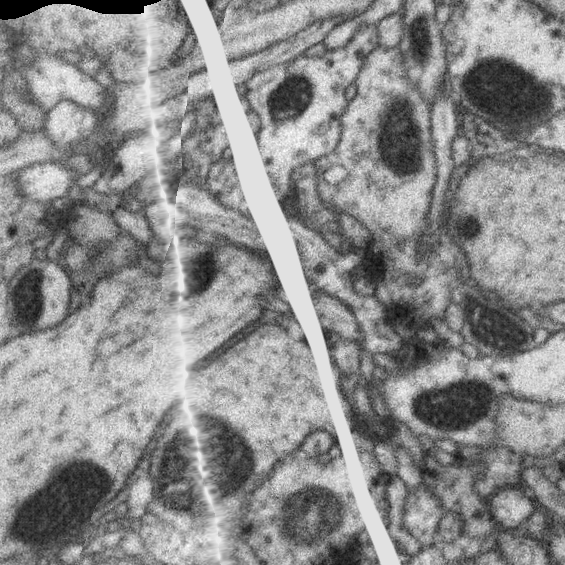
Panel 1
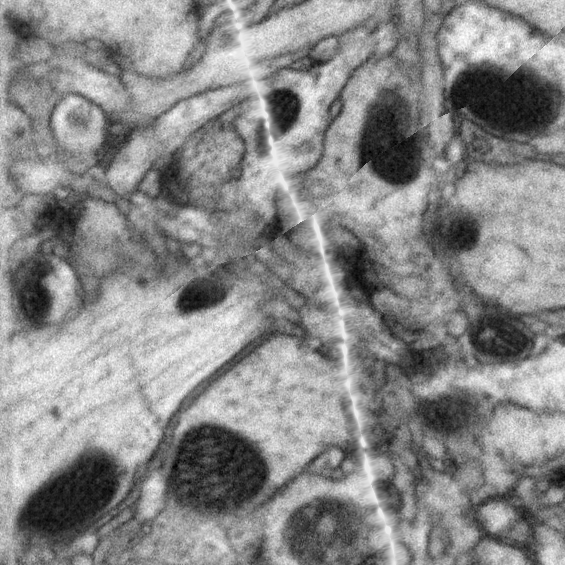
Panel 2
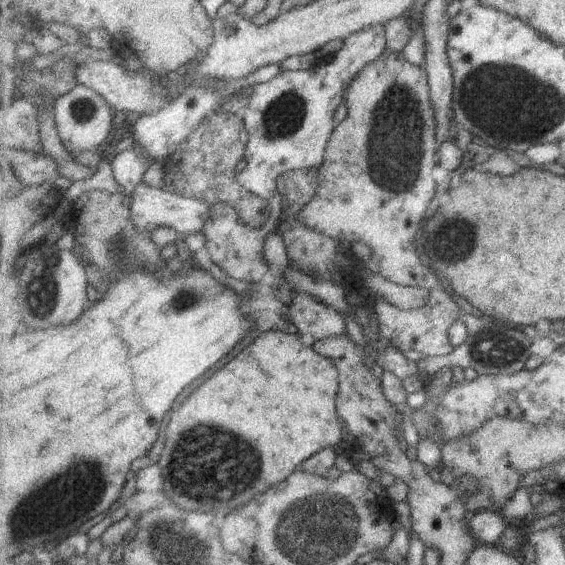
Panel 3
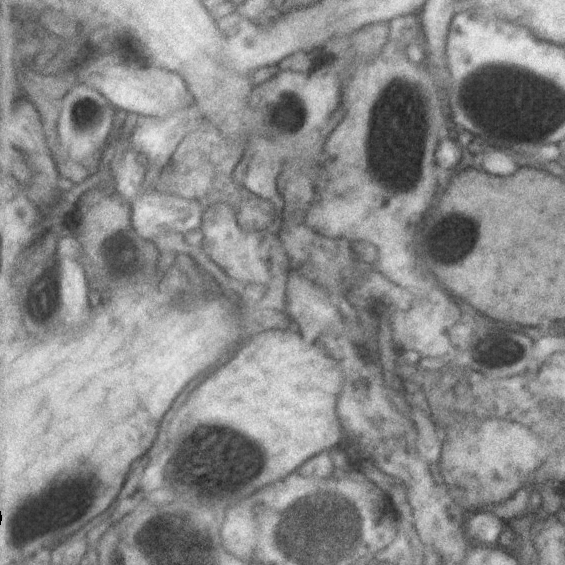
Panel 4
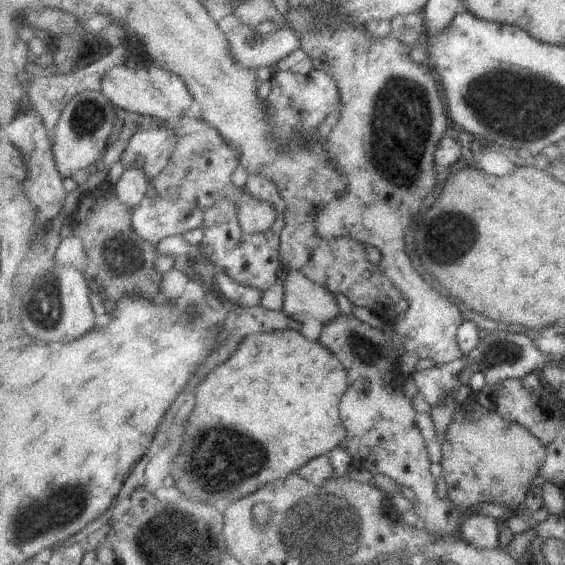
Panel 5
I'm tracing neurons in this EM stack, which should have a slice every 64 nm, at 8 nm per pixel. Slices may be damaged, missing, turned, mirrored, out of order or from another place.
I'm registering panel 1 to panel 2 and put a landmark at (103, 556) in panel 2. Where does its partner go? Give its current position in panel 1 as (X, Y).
(93, 555)

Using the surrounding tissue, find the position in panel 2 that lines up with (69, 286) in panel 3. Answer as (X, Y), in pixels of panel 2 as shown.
(65, 295)

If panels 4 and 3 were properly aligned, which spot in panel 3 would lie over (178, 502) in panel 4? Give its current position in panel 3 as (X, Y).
(178, 502)

